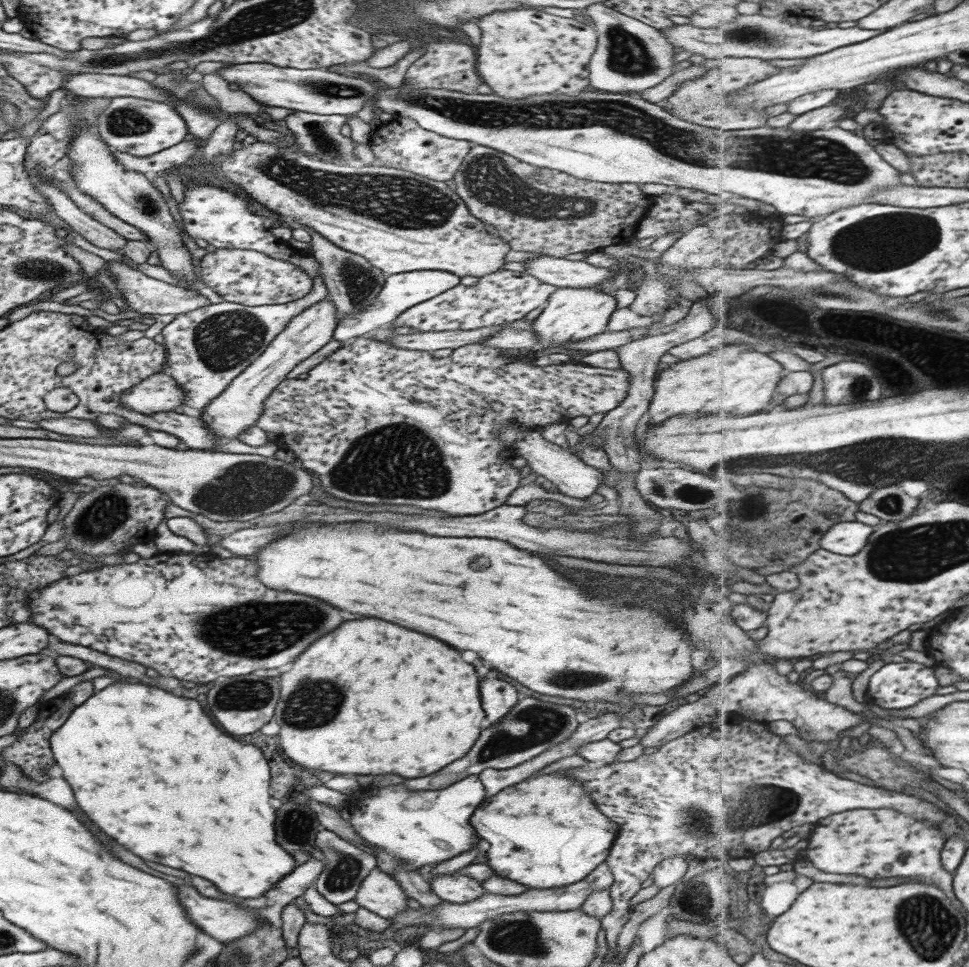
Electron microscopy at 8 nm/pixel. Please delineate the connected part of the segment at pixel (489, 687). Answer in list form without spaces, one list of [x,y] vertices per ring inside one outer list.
[[[495,678],[483,680],[483,684],[479,686],[479,694],[481,694],[481,708],[483,708],[485,720],[489,720],[489,724],[499,722],[518,701],[515,688],[507,682],[495,680]]]

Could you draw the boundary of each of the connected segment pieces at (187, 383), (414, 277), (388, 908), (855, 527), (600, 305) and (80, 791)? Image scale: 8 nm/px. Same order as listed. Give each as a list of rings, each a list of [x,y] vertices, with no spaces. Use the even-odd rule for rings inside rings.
[[[318,264],[318,274],[312,279],[313,284],[310,291],[300,299],[289,301],[285,304],[268,304],[261,306],[245,306],[237,303],[230,303],[221,300],[220,303],[211,304],[175,315],[175,318],[161,329],[163,336],[162,346],[165,350],[165,375],[173,377],[173,380],[182,388],[183,403],[195,410],[201,412],[215,396],[221,395],[221,391],[233,380],[237,375],[241,374],[257,356],[263,353],[263,350],[273,341],[273,337],[283,331],[285,325],[294,316],[309,308],[312,304],[323,299],[327,292],[320,276],[320,265]]]
[[[414,270],[388,275],[382,284],[377,296],[372,300],[371,305],[362,311],[338,314],[338,324],[335,325],[332,340],[345,342],[366,333],[378,329],[381,326],[391,325],[392,320],[401,314],[406,308],[415,306],[423,300],[429,300],[445,290],[449,290],[459,282],[459,277],[444,270]]]
[[[377,867],[370,871],[359,884],[359,890],[352,900],[361,908],[386,919],[407,909],[407,896],[399,884]]]
[[[850,521],[832,525],[820,539],[820,548],[840,555],[855,556],[869,542],[877,526]]]
[[[602,287],[556,288],[547,297],[547,306],[532,321],[530,331],[537,336],[534,349],[563,347],[565,342],[579,342],[589,336],[606,331],[610,314],[616,309],[613,294],[605,293]]]
[[[113,681],[99,690],[97,694],[93,694],[91,698],[87,698],[83,704],[79,704],[69,714],[65,724],[52,732],[49,746],[54,759],[55,772],[59,776],[63,776],[63,780],[71,786],[79,810],[83,810],[87,814],[87,818],[91,818],[91,822],[97,824],[99,830],[103,830],[117,844],[121,844],[125,850],[129,850],[131,854],[135,854],[143,860],[151,860],[151,862],[157,862],[157,864],[163,864],[163,866],[173,866],[173,868],[179,868],[179,870],[189,872],[193,876],[205,878],[219,892],[229,894],[229,896],[237,896],[237,898],[257,898],[257,896],[261,896],[277,880],[291,874],[293,866],[296,865],[291,855],[283,852],[281,846],[277,846],[277,842],[275,842],[275,830],[273,830],[275,810],[267,804],[267,800],[269,800],[269,767],[267,762],[263,760],[261,752],[255,746],[241,744],[233,738],[229,738],[227,734],[223,734],[221,730],[217,730],[217,726],[205,716],[205,712],[201,708],[197,708],[195,700],[173,696],[165,690],[157,687],[153,688],[153,686],[140,682]]]

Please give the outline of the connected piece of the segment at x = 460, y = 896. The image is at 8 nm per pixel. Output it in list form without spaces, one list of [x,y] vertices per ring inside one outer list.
[[[458,872],[454,874],[441,874],[428,880],[431,892],[448,903],[461,904],[471,902],[475,897],[483,896],[485,891],[481,889],[480,882],[469,878],[469,876],[461,876]]]

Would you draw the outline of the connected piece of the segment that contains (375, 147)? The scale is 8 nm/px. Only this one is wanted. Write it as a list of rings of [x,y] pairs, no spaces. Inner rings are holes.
[[[393,117],[390,122],[383,123],[371,131],[369,150],[381,166],[406,170],[431,180],[446,182],[453,179],[464,156],[473,144],[465,140],[445,138],[431,131],[423,130],[414,120],[407,117]]]

